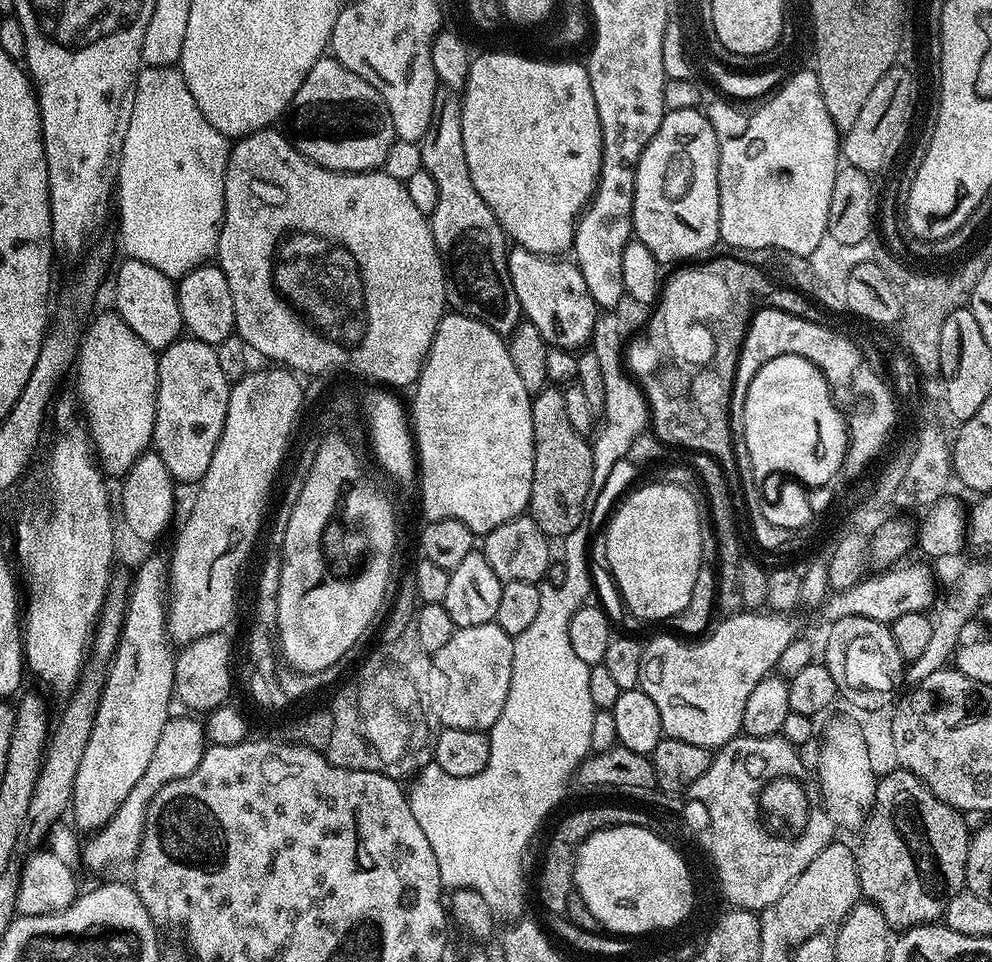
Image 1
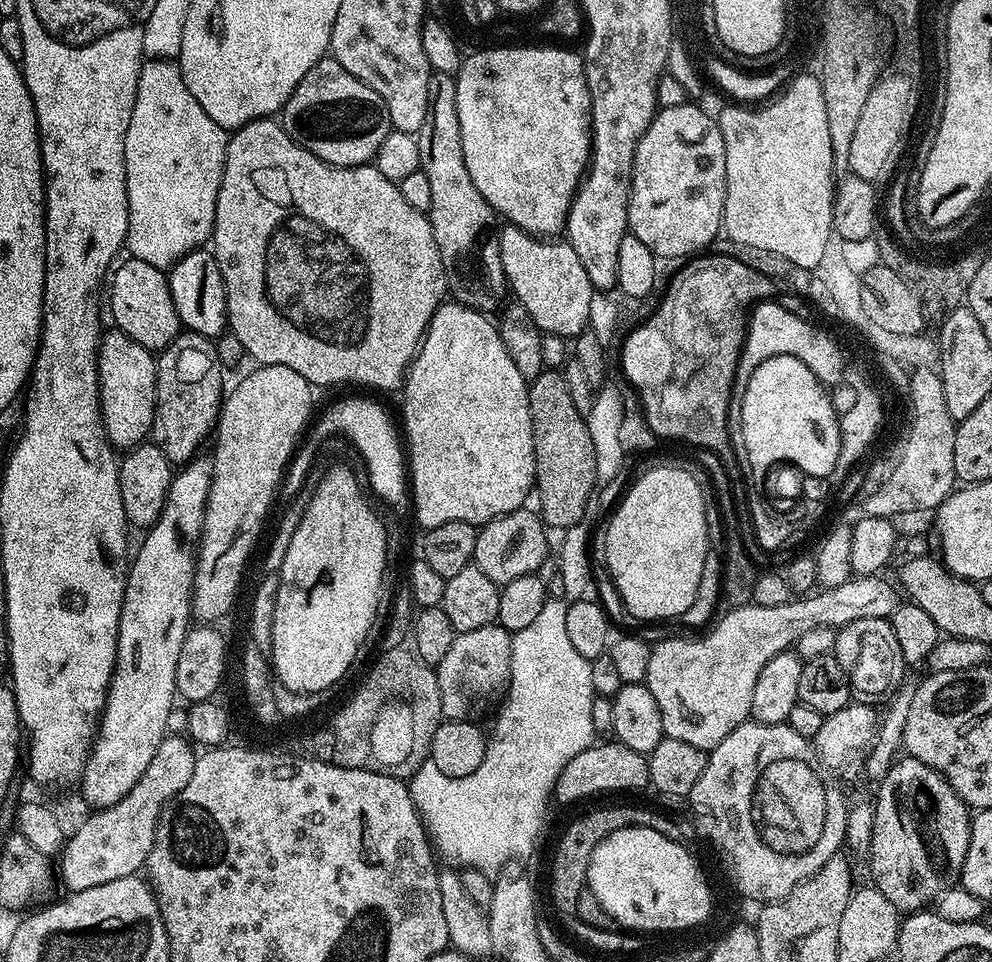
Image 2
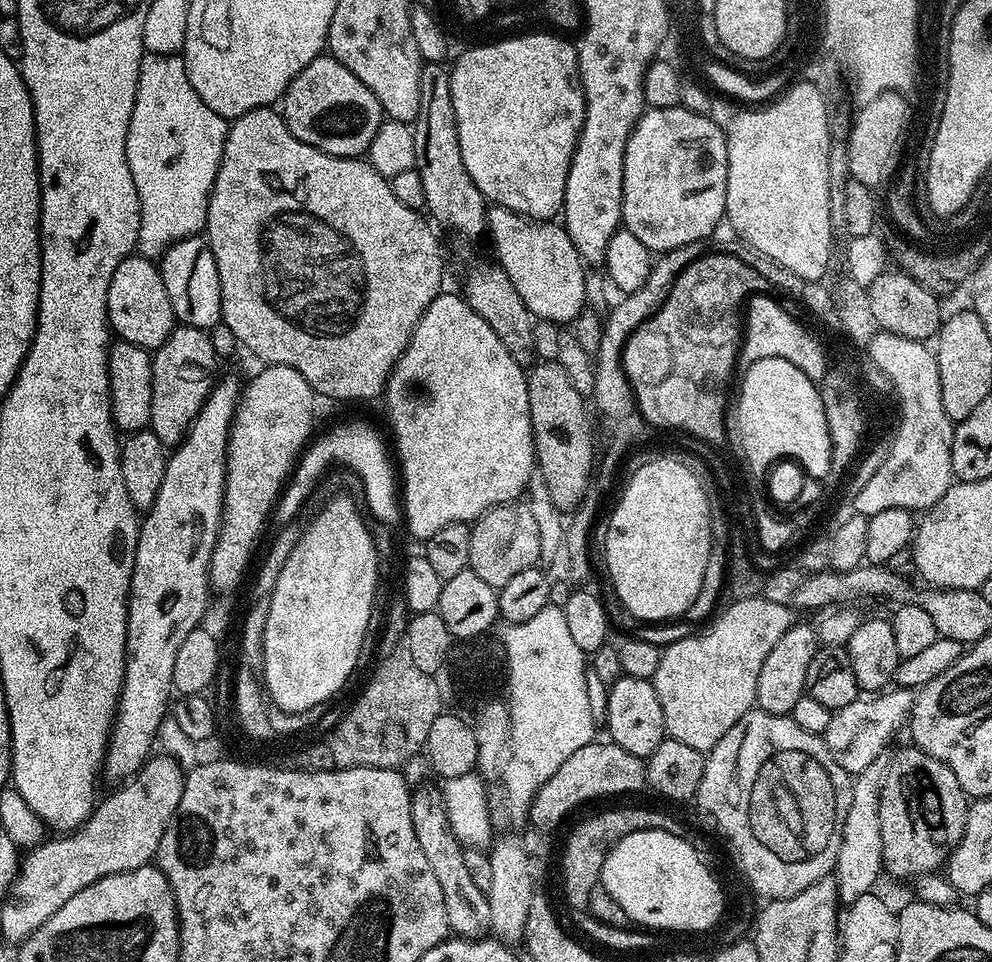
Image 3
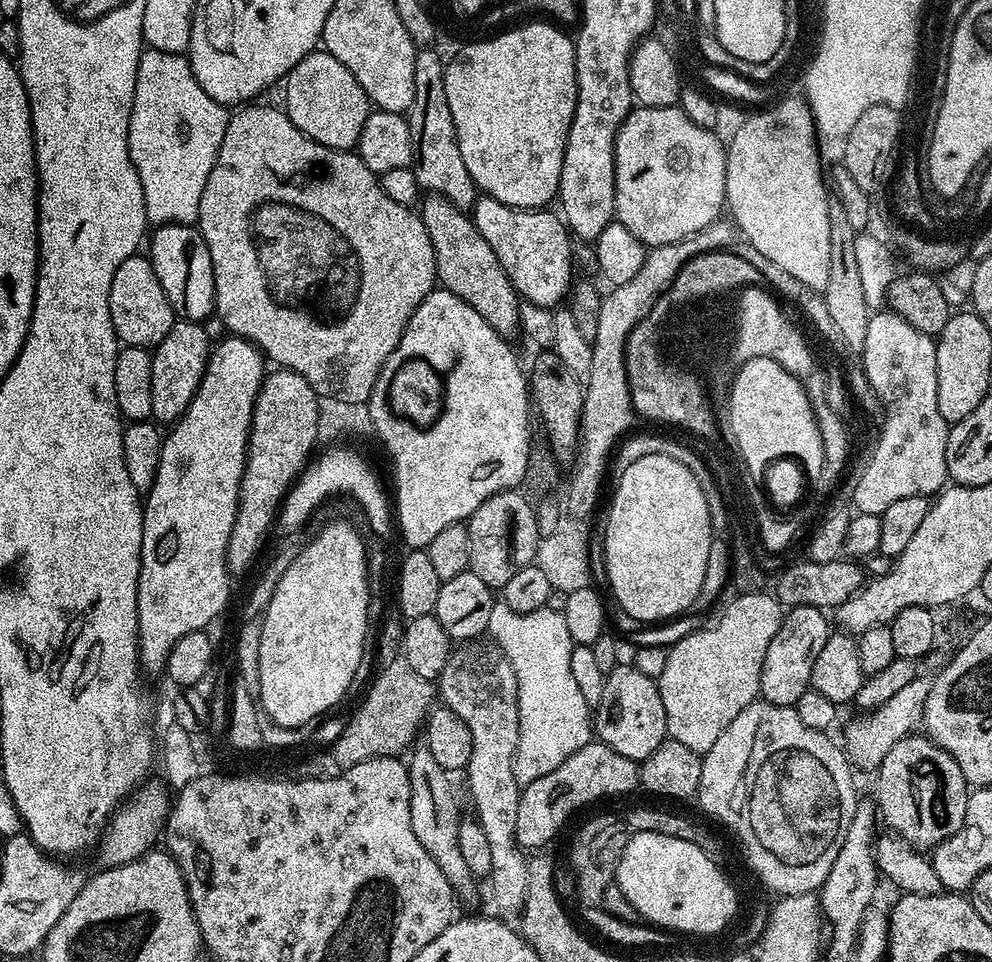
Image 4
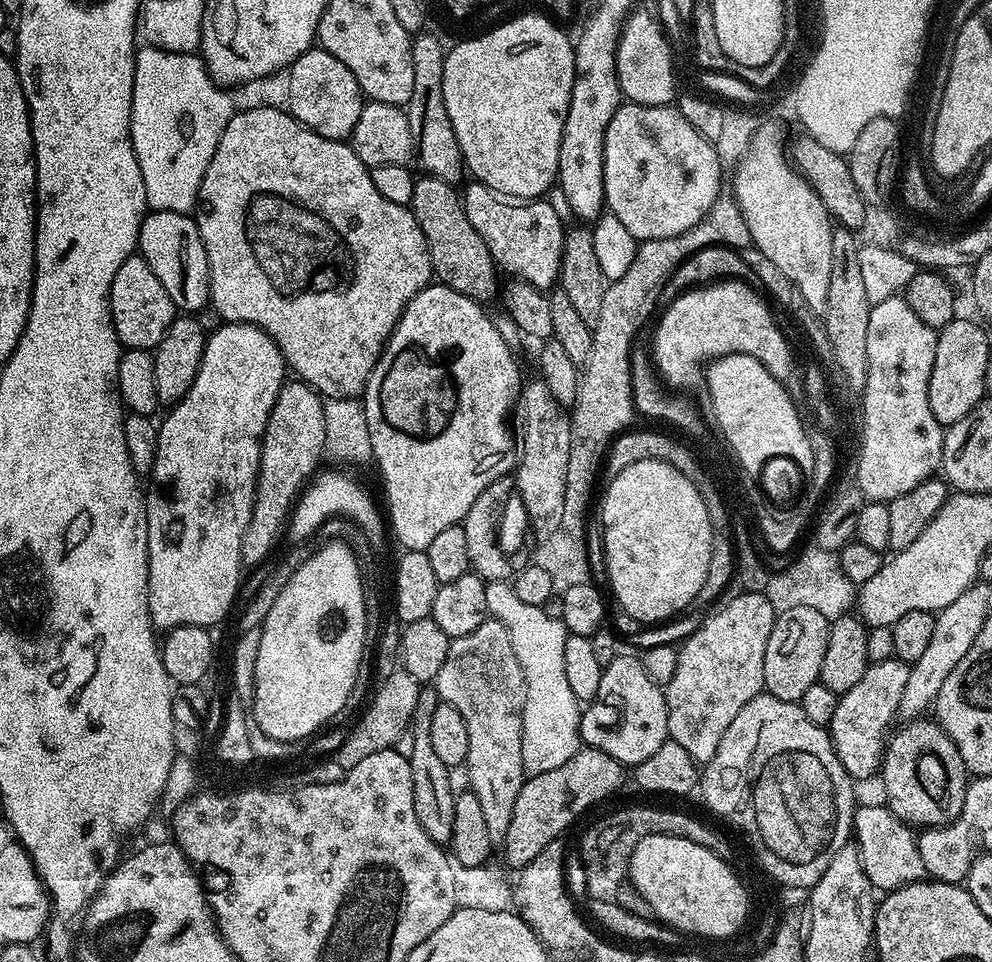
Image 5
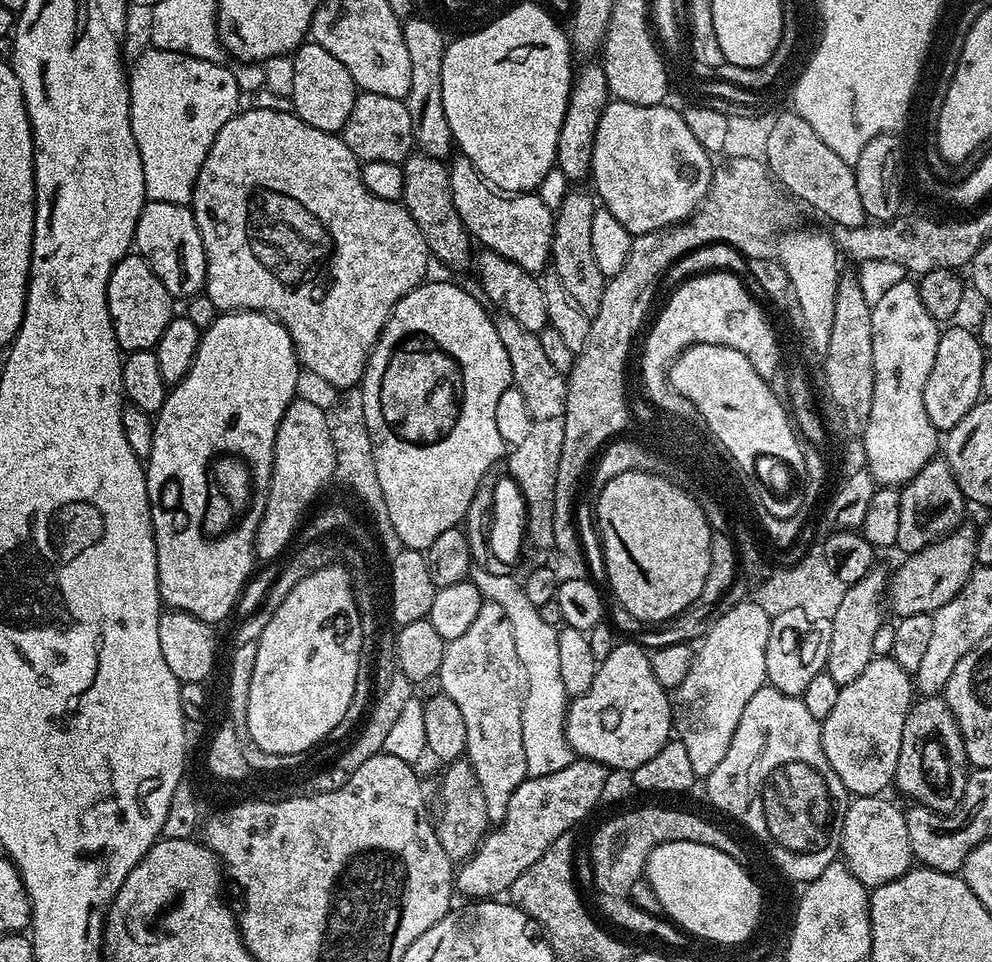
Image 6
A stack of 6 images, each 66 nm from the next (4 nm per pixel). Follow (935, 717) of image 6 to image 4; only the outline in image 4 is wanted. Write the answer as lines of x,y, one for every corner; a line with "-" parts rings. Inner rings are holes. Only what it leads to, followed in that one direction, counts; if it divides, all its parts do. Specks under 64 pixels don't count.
911,734
901,738
899,742
890,750
885,756
885,760
881,762
878,771
875,773
876,777
876,797
874,797
874,803
878,809
878,816
881,821
884,820
889,824
887,826
897,837
900,837
904,841
907,841
917,850
931,850
936,845
941,844
946,838
950,838
954,834
958,834
958,830
964,827
964,819
966,818
966,802
968,801
968,793
970,786
964,780
962,770
958,770
958,762
954,762
954,758
950,758
950,754
946,754
946,750
942,750
938,747
934,741
928,739
923,734

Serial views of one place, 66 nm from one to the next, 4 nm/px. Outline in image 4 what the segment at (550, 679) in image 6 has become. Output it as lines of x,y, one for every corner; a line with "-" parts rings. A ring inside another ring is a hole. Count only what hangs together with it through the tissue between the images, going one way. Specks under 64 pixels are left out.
559,635
508,636
502,640
504,656
518,678
518,750
512,765
514,778
522,786
534,782
534,778
542,778
542,774
550,774
550,770
558,770
558,766
562,766
562,762
566,762
574,750
582,750
582,746
594,740
593,717
570,671
570,654
574,645
569,636

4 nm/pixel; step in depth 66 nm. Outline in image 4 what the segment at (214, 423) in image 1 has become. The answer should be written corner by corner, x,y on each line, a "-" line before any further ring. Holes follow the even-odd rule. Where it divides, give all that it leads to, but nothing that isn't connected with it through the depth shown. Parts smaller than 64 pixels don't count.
177,319
170,334
166,334
166,338
162,338
162,342
157,344
152,352
150,390
152,391
151,419
153,421
168,426
179,420
180,415
190,406
202,382
204,368
208,364
209,351
210,341
203,323

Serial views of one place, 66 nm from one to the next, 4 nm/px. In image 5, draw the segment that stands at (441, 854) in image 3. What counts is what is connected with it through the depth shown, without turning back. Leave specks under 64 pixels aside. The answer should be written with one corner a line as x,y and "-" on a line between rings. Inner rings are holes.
428,682
421,685
418,705
415,707
410,725
412,744
409,760
411,762
411,778
414,779
414,812
418,817
418,822
422,822
422,828
426,830
426,834
432,841
444,846
452,839
456,794
455,791
452,792
451,771
444,762
439,761
438,754
431,745
431,719
434,718
434,710
441,702
435,683

